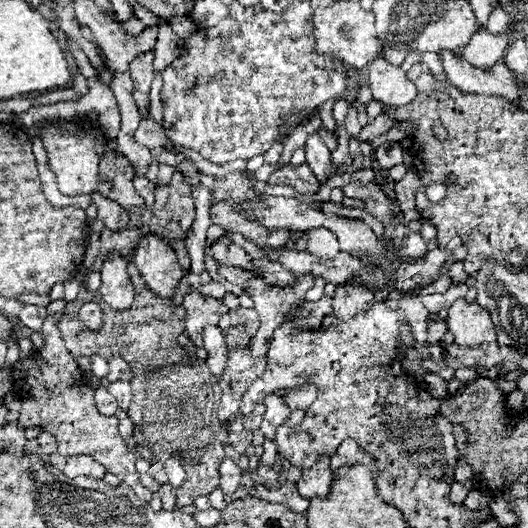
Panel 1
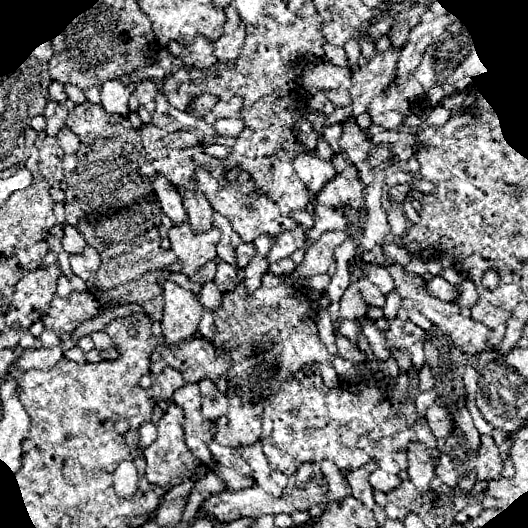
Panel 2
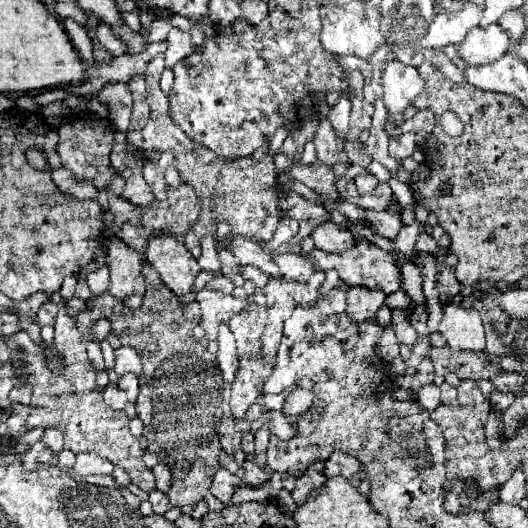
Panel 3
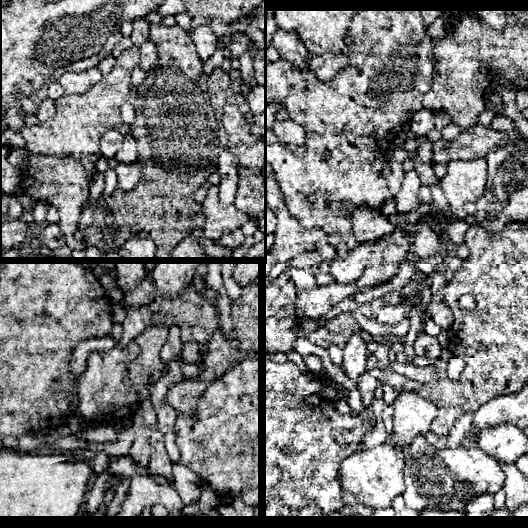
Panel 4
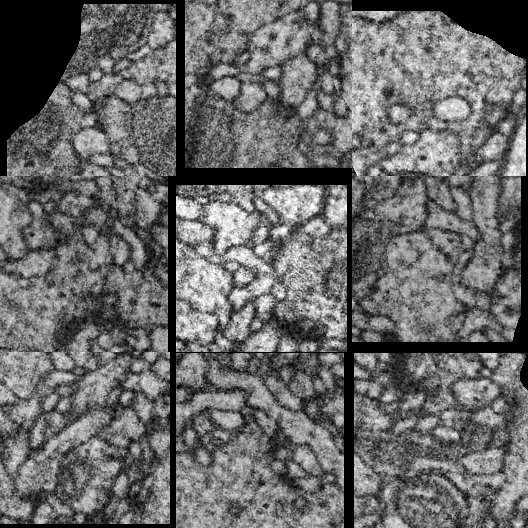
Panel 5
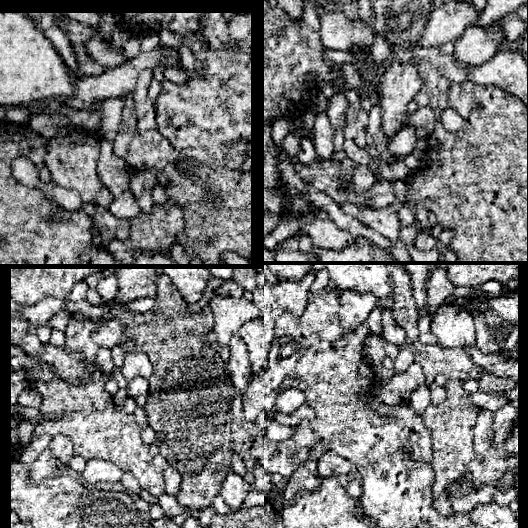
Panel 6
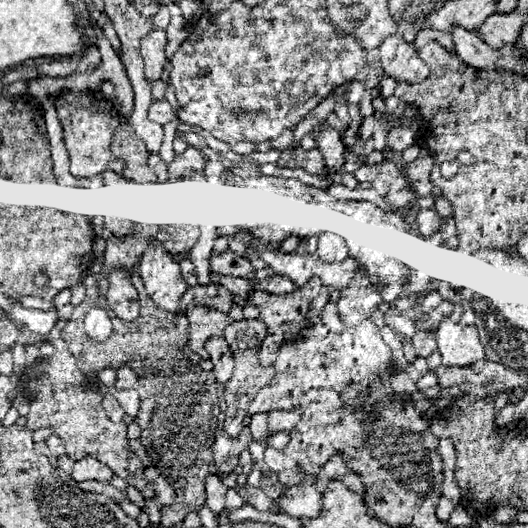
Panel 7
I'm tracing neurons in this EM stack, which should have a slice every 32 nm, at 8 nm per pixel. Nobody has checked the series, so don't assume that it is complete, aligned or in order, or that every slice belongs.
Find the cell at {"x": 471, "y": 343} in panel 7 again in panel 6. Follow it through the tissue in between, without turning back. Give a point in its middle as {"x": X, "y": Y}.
{"x": 452, "y": 325}

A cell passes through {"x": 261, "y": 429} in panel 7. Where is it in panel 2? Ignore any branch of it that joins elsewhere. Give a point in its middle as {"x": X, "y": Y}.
{"x": 203, "y": 103}

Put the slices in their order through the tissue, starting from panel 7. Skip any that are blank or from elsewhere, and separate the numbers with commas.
7, 1, 4, 3, 6, 2, 5

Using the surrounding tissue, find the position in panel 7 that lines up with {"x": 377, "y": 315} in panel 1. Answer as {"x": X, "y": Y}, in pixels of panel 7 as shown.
{"x": 364, "y": 335}

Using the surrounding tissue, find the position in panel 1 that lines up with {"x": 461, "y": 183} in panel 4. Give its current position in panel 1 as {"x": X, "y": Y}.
{"x": 468, "y": 322}

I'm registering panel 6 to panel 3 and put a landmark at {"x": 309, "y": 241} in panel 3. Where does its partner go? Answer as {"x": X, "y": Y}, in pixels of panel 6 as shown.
{"x": 307, "y": 237}

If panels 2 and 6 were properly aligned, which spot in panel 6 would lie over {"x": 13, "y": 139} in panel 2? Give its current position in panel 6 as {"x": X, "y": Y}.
{"x": 126, "y": 512}

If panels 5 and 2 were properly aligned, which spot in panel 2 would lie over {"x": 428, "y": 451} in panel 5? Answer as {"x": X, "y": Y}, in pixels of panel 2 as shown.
{"x": 451, "y": 401}

